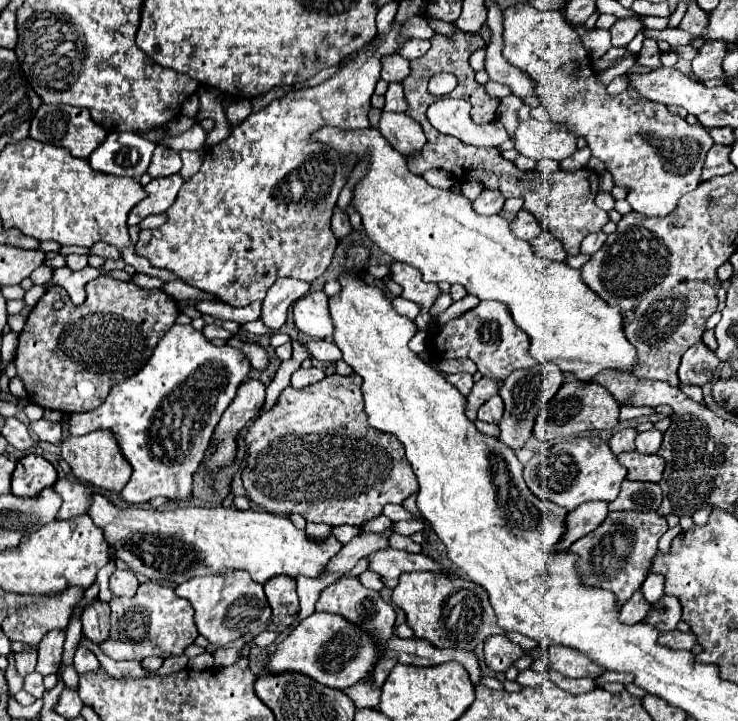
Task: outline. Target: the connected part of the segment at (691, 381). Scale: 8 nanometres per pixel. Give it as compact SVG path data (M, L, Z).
M702 341L692 345L682 355L682 363L678 369L680 383L682 385L700 385L700 387L706 385L712 379L718 363L720 363L720 359Z

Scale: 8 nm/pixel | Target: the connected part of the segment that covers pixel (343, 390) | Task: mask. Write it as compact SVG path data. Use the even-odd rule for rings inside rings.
M356 373L348 377L330 375L302 389L288 385L276 405L252 423L246 437L248 467L242 473L252 503L270 513L300 513L312 523L360 527L364 521L380 515L386 503L402 503L410 493L418 491L416 475L404 457L402 443L394 435L372 429L366 423L360 385L362 379ZM258 453L262 453L262 465L256 461Z

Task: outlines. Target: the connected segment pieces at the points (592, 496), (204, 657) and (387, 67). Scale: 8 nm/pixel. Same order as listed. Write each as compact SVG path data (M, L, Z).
M576 437L556 443L546 453L536 453L524 467L524 481L530 491L568 511L586 501L614 501L624 479L626 467L618 463L618 457L600 437Z
M204 652L194 658L189 659L187 667L197 671L203 671L214 667L213 654Z
M394 53L382 61L382 79L388 83L400 83L410 75L410 61Z

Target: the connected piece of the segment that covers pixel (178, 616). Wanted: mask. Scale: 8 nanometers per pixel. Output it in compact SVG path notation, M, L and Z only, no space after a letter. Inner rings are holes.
M142 583L134 597L112 597L110 609L112 629L108 641L104 641L100 649L114 661L142 661L150 655L158 655L164 659L170 655L182 655L184 649L198 637L194 625L194 609L186 599L180 599L172 587Z

